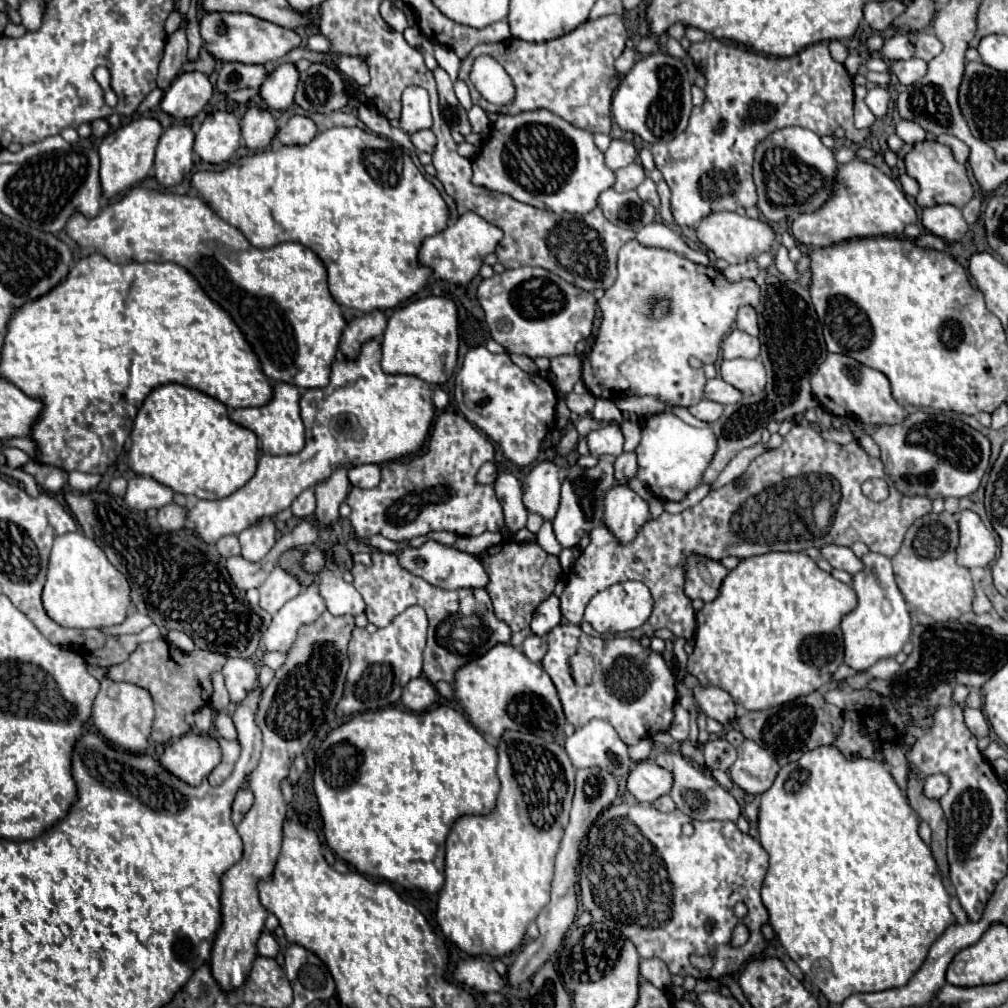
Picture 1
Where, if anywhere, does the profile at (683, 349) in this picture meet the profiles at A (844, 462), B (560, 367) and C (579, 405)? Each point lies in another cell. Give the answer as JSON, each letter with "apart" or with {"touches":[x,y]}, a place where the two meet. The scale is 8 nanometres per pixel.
{"A":"apart","B":{"touches":[583,368]},"C":{"touches":[591,393]}}

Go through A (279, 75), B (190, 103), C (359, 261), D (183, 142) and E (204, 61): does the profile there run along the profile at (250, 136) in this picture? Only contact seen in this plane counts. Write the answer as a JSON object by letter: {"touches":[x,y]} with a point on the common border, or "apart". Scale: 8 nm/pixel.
{"A":{"touches":[269,108]},"B":"apart","C":{"touches":[260,150]},"D":"apart","E":"apart"}

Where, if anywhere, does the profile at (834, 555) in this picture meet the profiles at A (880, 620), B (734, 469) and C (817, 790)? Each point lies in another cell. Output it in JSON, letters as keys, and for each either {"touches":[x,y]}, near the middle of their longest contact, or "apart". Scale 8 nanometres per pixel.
{"A":{"touches":[861,568]},"B":"apart","C":"apart"}

